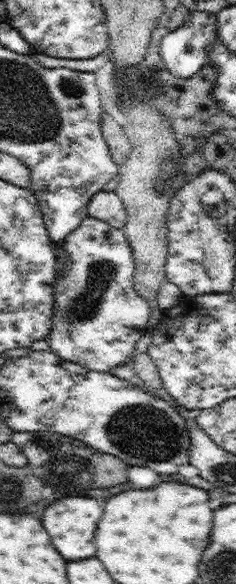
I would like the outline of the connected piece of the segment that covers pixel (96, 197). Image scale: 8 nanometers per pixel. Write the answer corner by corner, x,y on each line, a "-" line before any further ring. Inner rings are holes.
101,190
94,194
88,204
88,215
117,230
122,230
127,220
126,208
115,191

